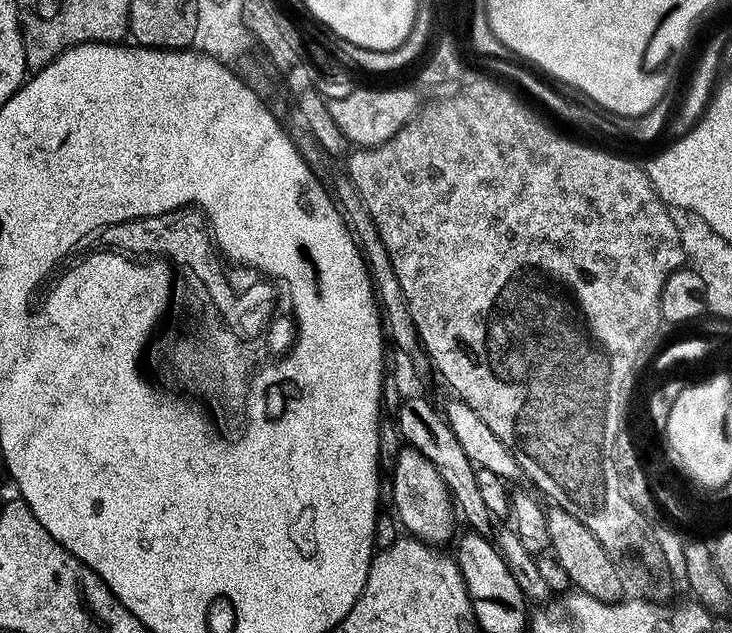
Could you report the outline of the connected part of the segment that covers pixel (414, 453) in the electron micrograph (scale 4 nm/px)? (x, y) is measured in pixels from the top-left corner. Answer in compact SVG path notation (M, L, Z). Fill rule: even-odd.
M411 446L402 448L404 449L396 456L396 469L392 472L392 500L396 503L396 512L408 531L405 533L423 540L425 544L444 546L448 539L453 539L457 531L458 512L452 495L446 482L442 480L442 475L418 450Z

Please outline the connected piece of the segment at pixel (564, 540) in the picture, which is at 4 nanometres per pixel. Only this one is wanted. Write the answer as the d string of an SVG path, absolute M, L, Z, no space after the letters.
M552 506L550 510L545 511L547 518L547 530L550 538L550 550L554 552L559 566L564 570L569 580L574 584L572 585L577 591L586 593L587 596L596 598L599 601L606 602L607 604L619 603L625 597L624 582L615 566L616 563L601 543L598 542L592 534L588 532L588 528L582 526L578 521L573 520L567 512L562 511L560 508Z

